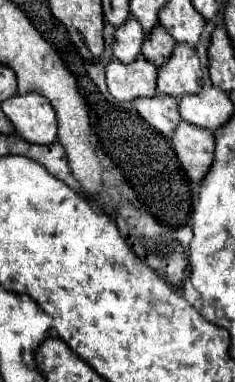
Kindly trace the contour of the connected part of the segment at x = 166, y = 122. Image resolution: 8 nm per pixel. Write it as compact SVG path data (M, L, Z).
M150 96L150 98L140 98L134 102L138 114L152 124L160 134L170 136L176 128L176 124L182 120L178 112L178 100L174 96Z

